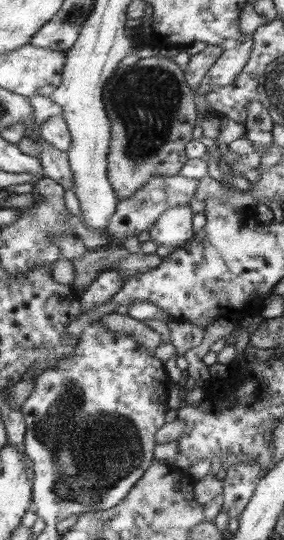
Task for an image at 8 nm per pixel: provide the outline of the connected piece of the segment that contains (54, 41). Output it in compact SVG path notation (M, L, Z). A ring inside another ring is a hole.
M54 22L46 23L30 39L29 45L40 47L46 50L66 53L78 40L79 30L70 23Z

